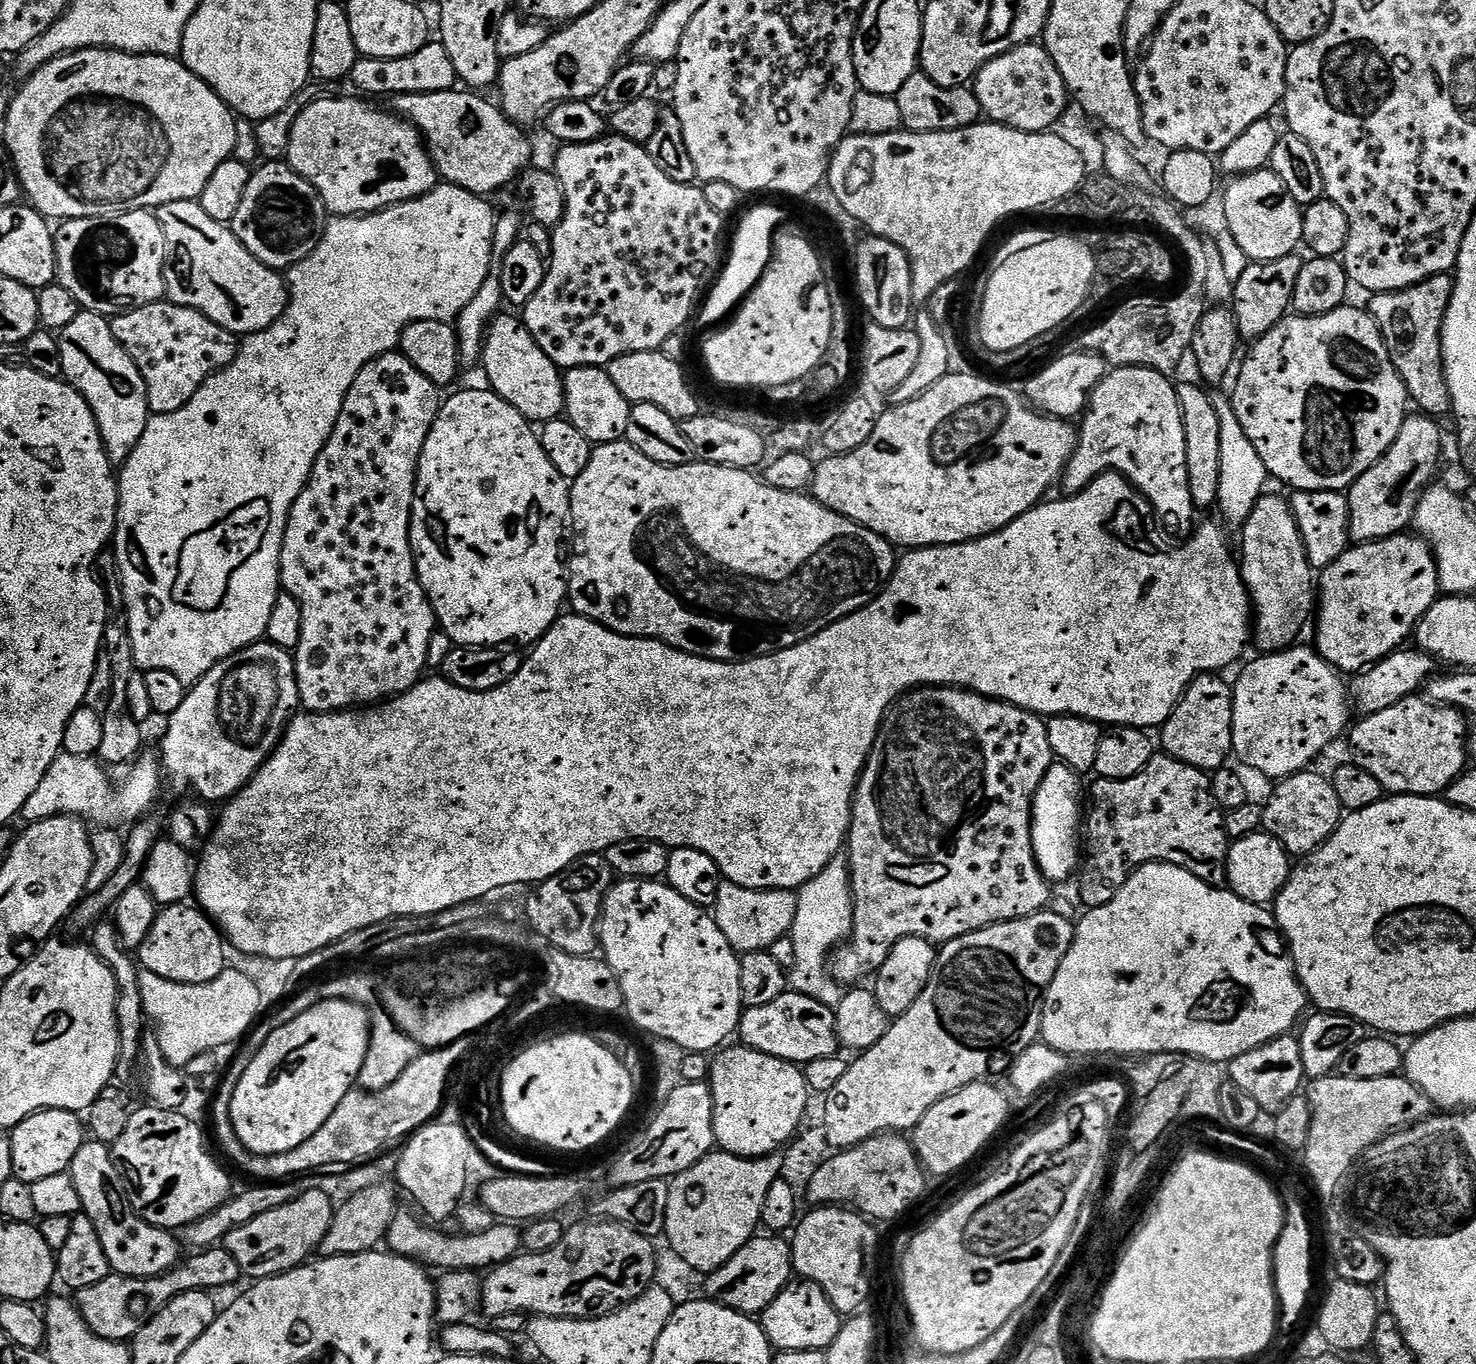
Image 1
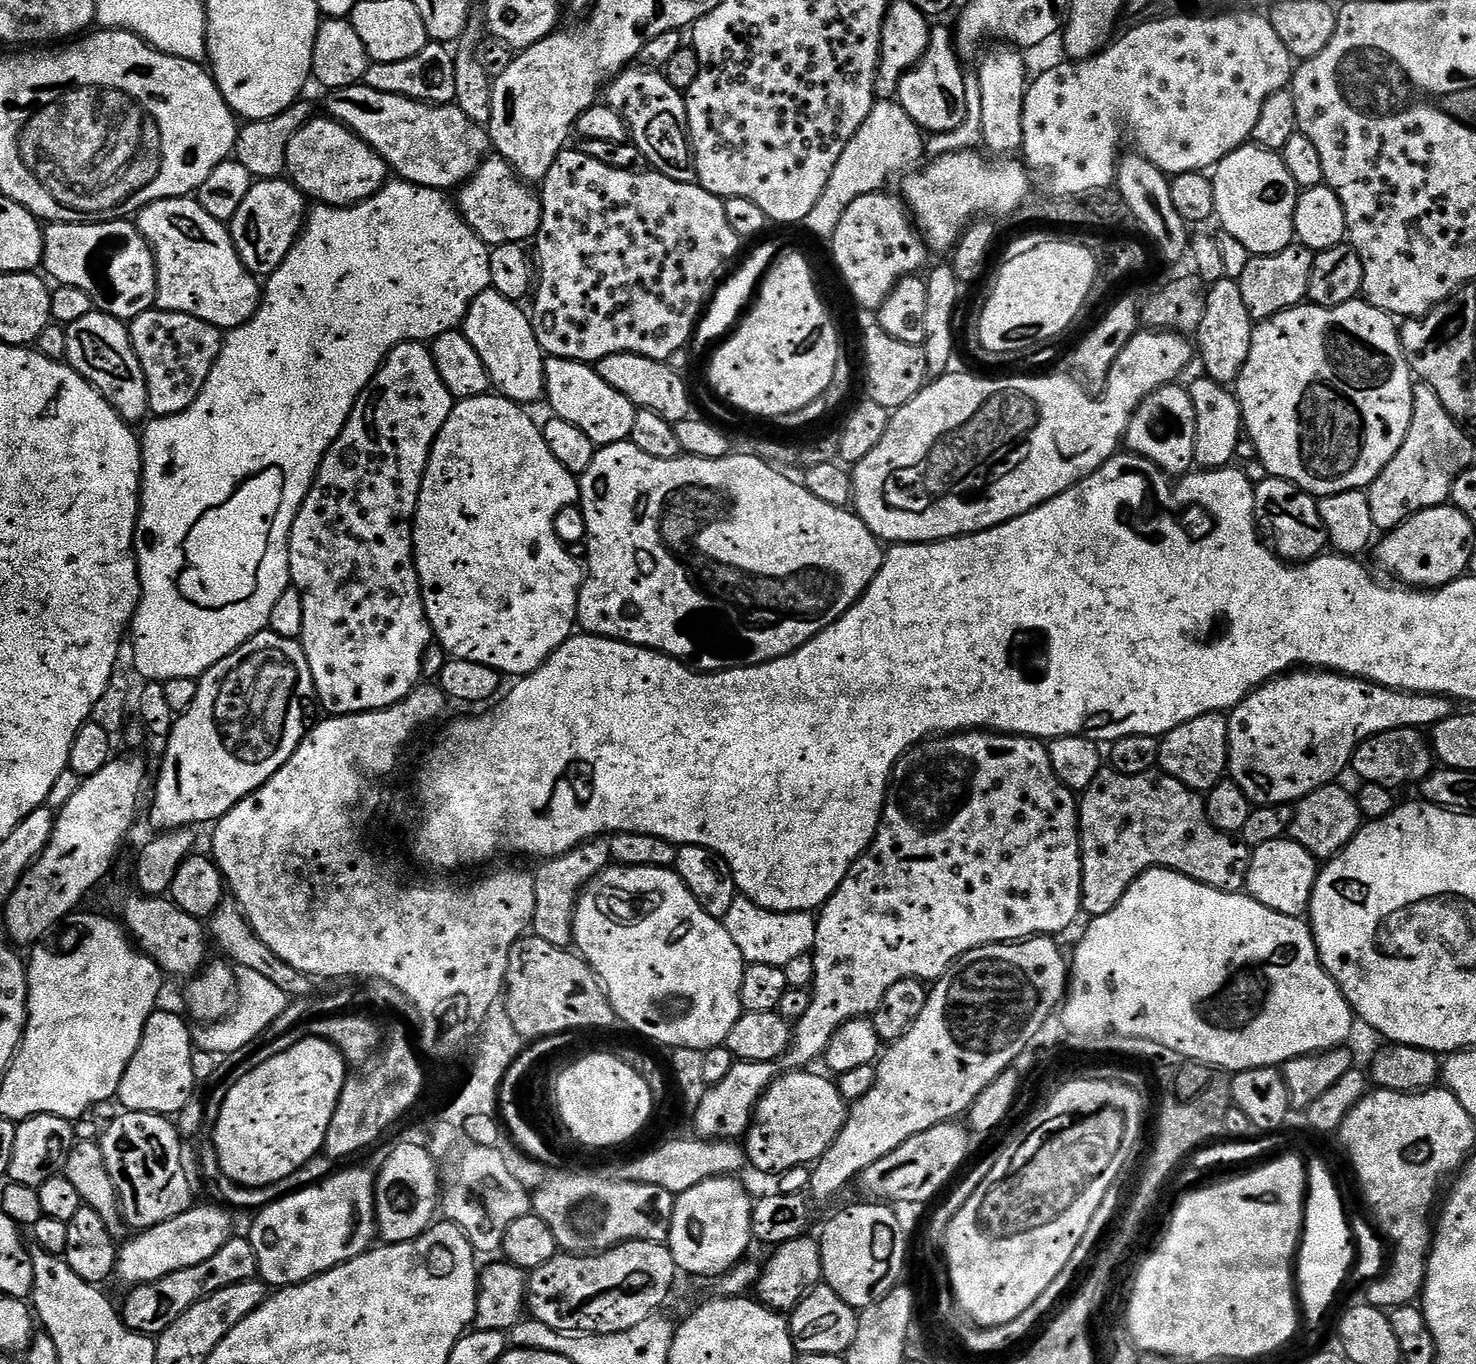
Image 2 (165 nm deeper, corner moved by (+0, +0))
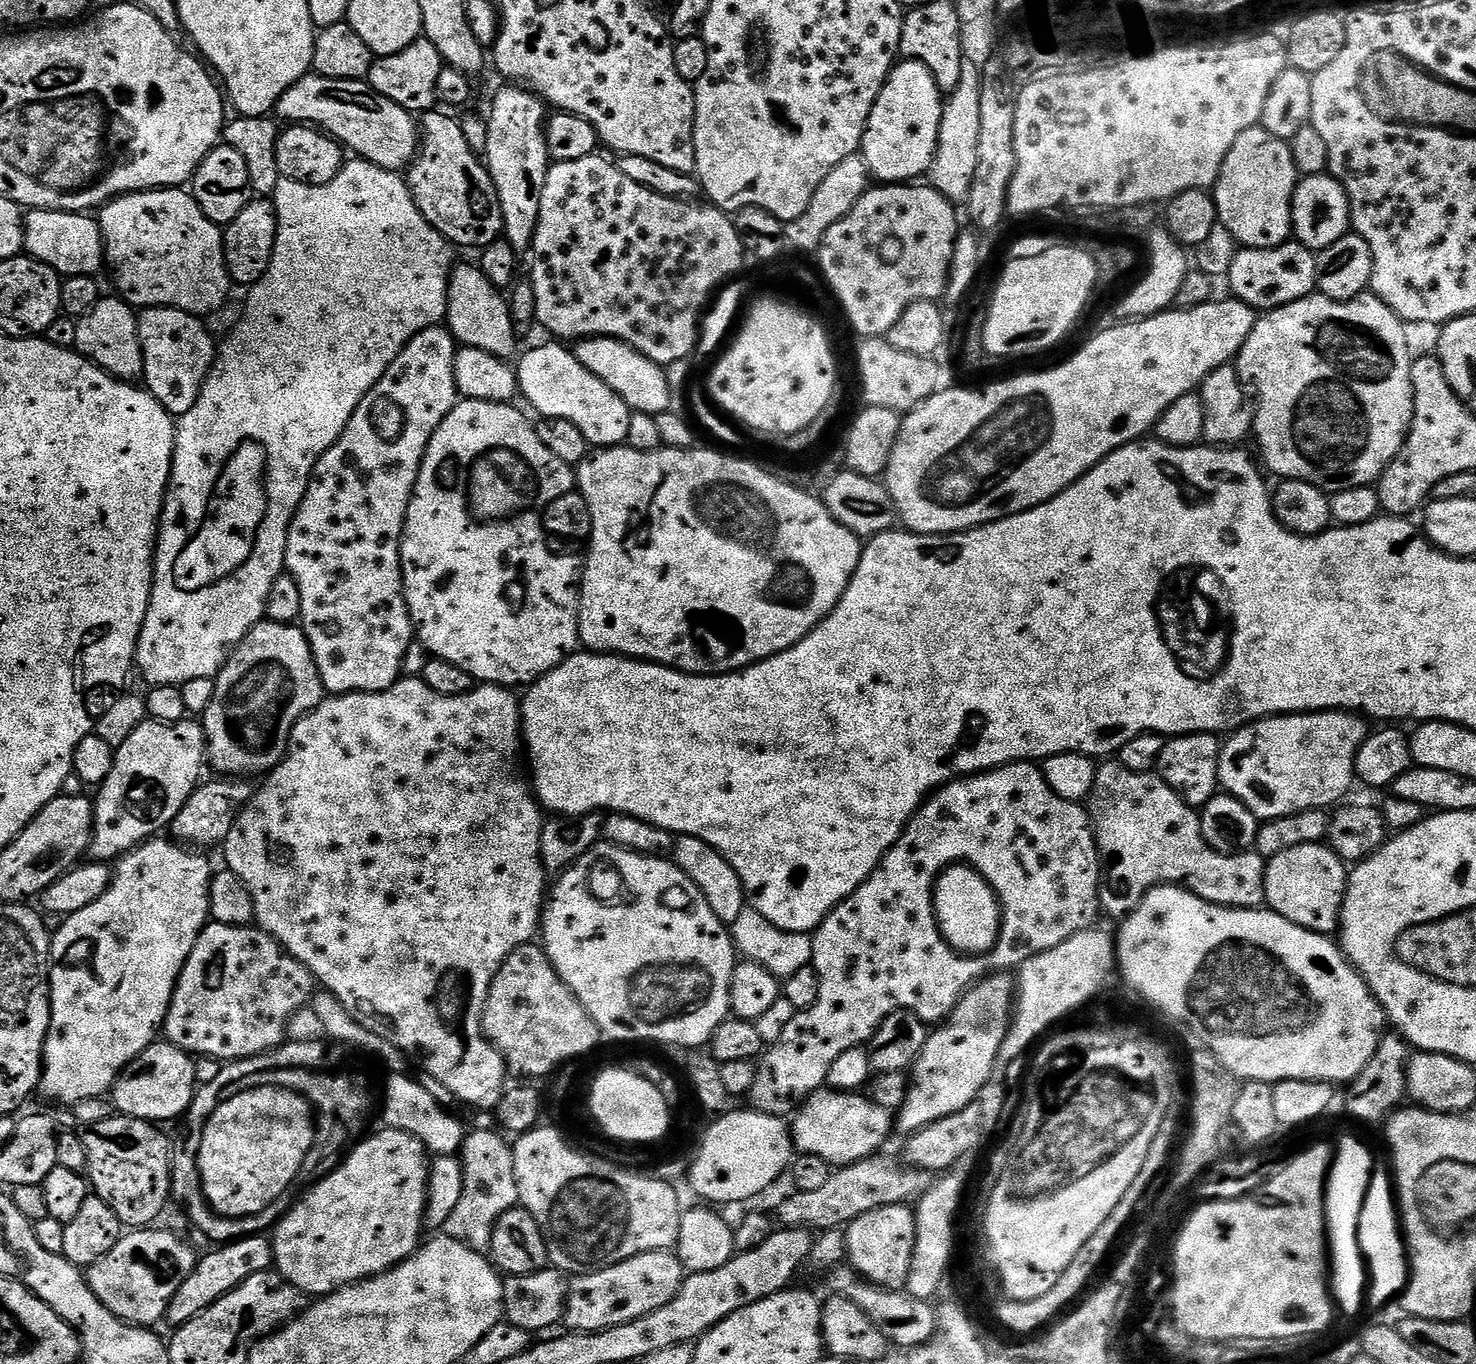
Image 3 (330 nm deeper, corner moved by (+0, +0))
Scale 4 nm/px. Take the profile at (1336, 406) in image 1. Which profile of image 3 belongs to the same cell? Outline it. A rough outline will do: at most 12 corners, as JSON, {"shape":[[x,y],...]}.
{"shape":[[1374,294],[1265,311],[1234,361],[1267,471],[1379,481],[1412,429]]}

